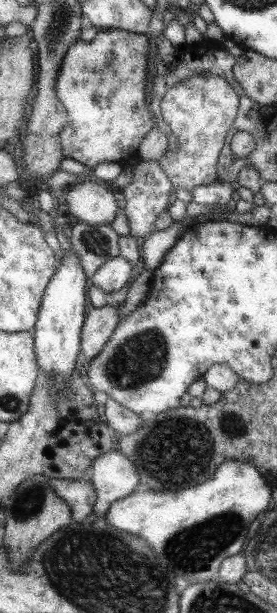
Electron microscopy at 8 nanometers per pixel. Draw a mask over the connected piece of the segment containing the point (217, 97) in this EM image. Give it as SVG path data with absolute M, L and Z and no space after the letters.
M206 71L193 73L192 77L168 89L161 100L163 120L179 145L173 151L166 150L158 163L173 187L182 187L189 193L193 187L208 185L217 179L215 166L236 120L238 105L239 96L231 85Z

